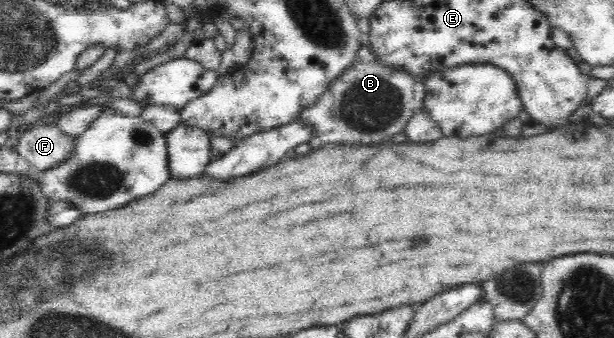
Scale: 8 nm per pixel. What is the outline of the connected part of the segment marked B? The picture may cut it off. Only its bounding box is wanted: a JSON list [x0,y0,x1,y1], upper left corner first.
[297,43,425,147]

